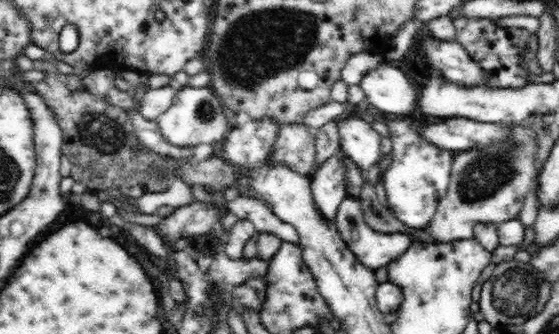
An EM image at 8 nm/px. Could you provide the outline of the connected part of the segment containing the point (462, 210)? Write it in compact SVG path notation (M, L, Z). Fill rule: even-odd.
M505 123L504 127L510 129L510 137L505 142L493 142L485 147L473 147L463 150L455 157L451 165L450 182L445 195L439 199L435 215L431 223L425 228L429 229L431 237L439 243L449 243L474 237L473 228L477 224L498 224L509 221L518 215L523 207L523 197L527 195L533 183L537 168L535 156L537 155L537 137L529 135L531 131L527 125Z

